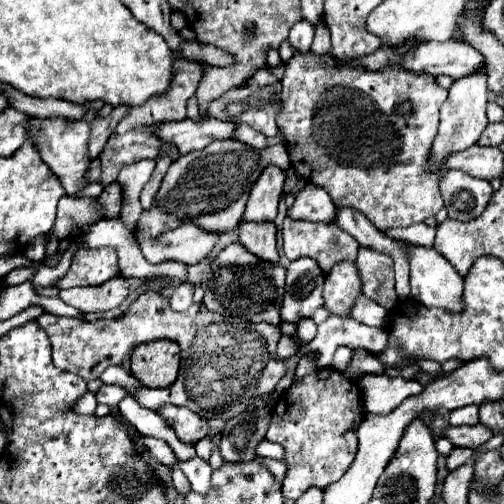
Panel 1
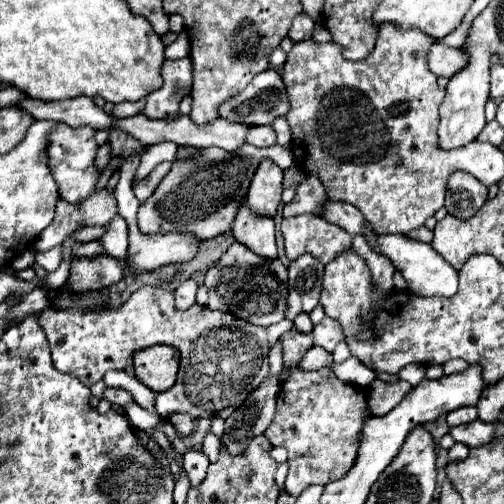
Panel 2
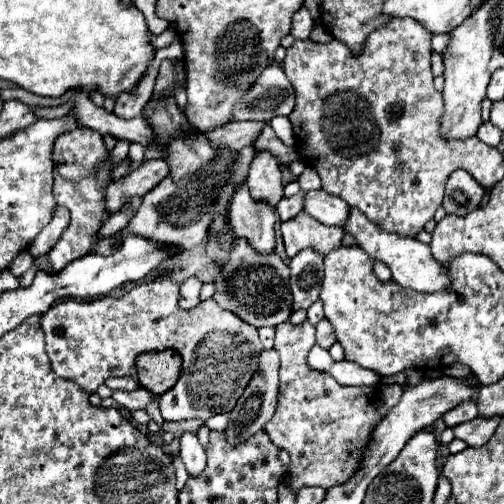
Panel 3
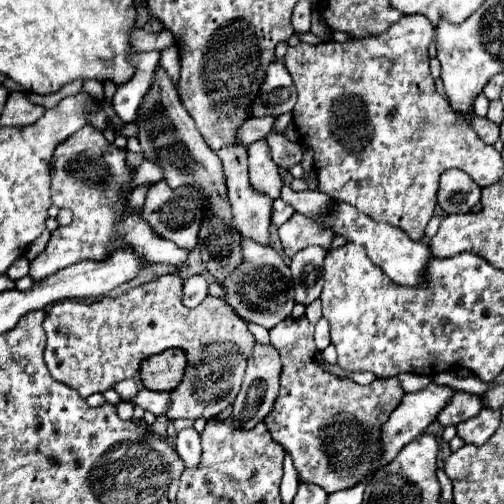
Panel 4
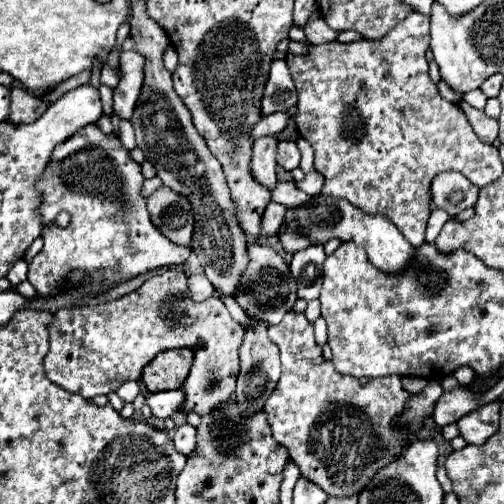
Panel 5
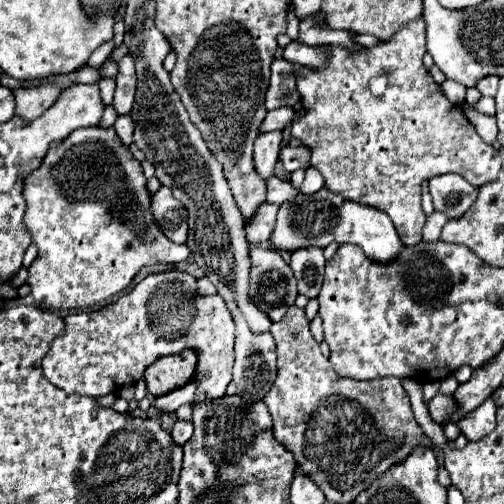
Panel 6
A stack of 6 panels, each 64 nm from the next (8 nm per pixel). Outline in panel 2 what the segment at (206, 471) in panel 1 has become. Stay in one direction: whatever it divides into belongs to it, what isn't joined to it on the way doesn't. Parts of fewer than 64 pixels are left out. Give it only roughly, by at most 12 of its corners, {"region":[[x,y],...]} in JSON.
{"region":[[190,448],[184,454],[184,470],[190,484],[206,476],[208,456]]}

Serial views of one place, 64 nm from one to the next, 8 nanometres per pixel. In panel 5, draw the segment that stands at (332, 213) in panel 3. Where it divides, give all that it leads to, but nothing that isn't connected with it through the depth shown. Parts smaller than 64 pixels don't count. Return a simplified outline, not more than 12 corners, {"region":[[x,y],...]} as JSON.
{"region":[[276,182],[272,202],[296,208],[310,196],[294,182]]}

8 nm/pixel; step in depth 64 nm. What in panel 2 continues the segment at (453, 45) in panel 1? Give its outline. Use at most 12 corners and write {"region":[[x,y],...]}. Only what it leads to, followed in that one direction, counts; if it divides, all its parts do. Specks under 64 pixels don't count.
{"region":[[434,44],[428,66],[450,78],[468,58],[460,48]]}

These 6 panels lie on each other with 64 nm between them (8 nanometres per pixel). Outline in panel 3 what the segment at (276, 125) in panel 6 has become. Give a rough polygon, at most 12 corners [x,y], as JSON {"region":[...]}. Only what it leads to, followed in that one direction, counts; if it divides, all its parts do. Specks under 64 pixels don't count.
{"region":[[234,122],[208,134],[210,144],[242,150],[266,122]]}

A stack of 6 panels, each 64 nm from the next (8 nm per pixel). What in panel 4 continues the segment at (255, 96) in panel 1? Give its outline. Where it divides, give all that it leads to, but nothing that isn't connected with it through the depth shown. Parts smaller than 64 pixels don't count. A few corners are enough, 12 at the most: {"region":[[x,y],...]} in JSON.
{"region":[[272,62],[252,116],[292,112],[296,88],[282,62]]}

